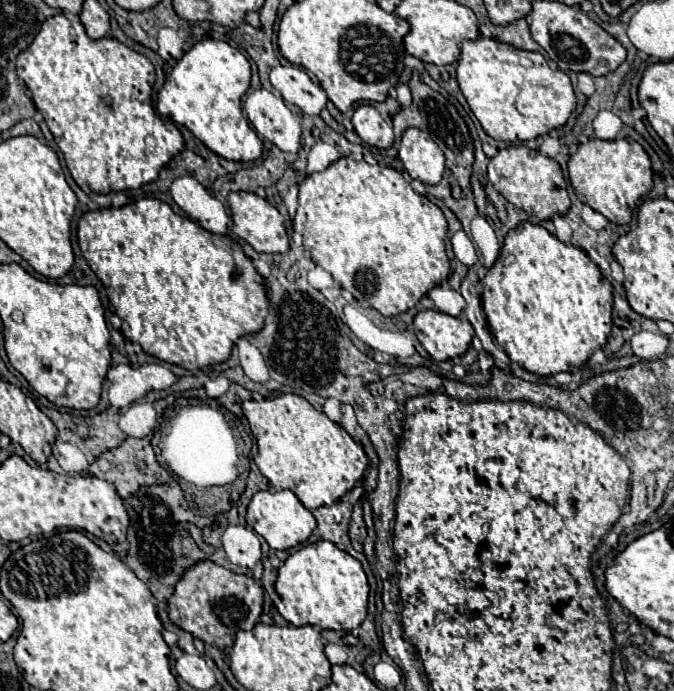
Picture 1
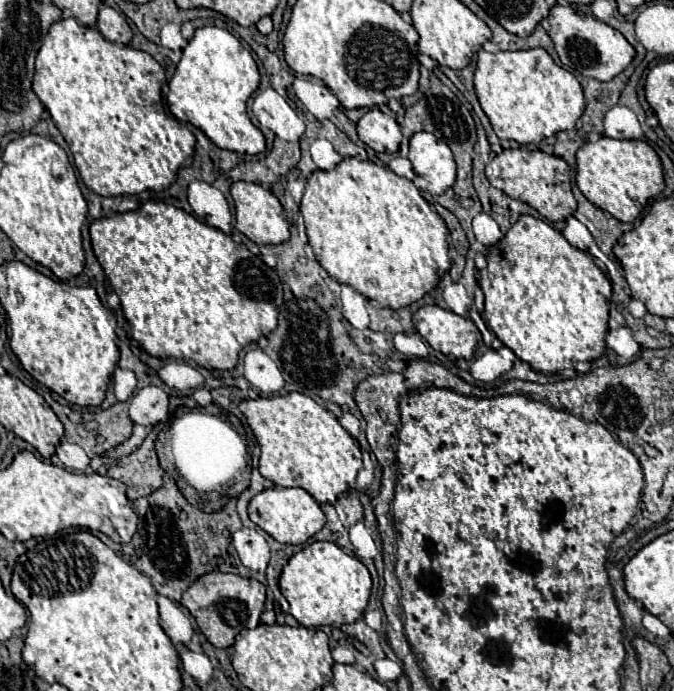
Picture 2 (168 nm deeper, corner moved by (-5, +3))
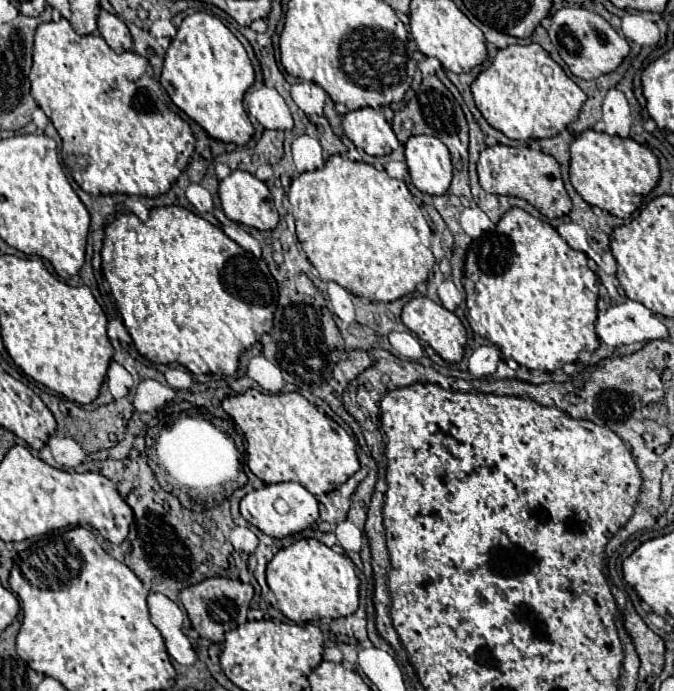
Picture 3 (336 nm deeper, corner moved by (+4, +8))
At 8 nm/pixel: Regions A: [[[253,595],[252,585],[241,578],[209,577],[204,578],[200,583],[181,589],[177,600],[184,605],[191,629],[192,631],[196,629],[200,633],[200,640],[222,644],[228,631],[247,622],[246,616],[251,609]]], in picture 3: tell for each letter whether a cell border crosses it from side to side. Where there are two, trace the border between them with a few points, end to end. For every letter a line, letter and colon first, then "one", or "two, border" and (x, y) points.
A: one

